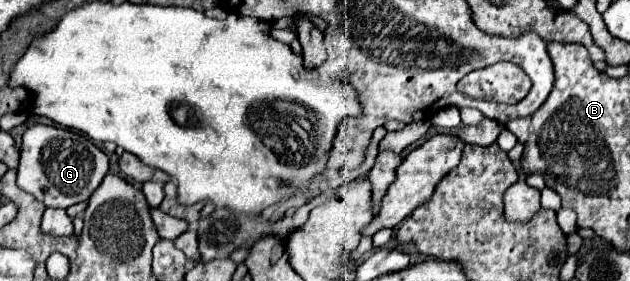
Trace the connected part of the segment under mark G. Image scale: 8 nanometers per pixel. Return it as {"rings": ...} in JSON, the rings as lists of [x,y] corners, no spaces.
{"rings":[[[35,124],[25,130],[21,144],[21,160],[17,168],[17,184],[33,194],[45,208],[69,208],[89,196],[103,182],[109,168],[107,156],[85,138],[83,132],[49,124]]]}

